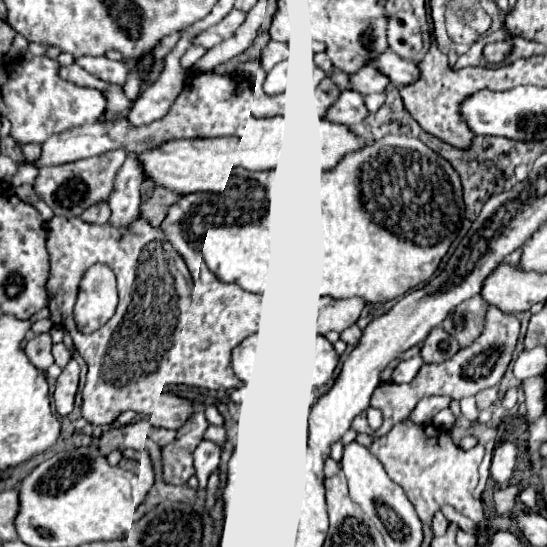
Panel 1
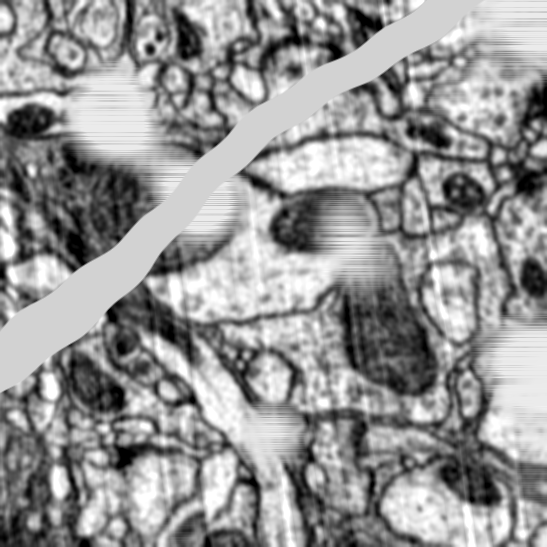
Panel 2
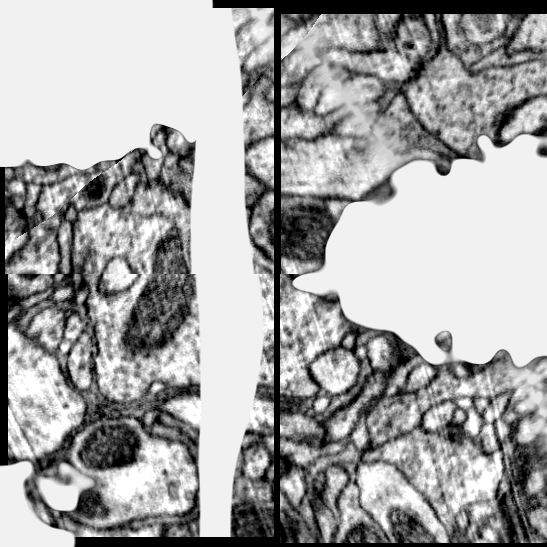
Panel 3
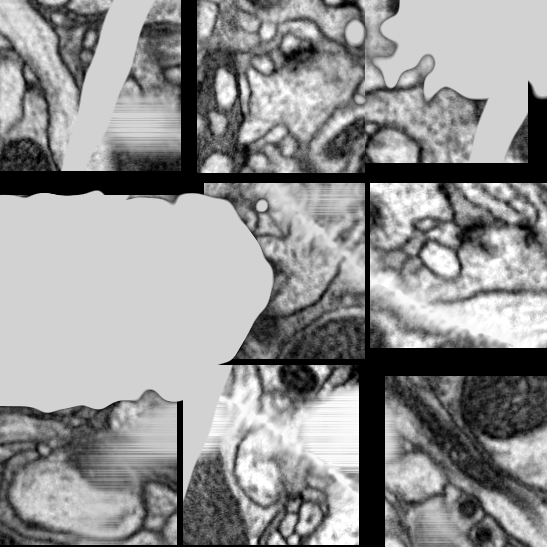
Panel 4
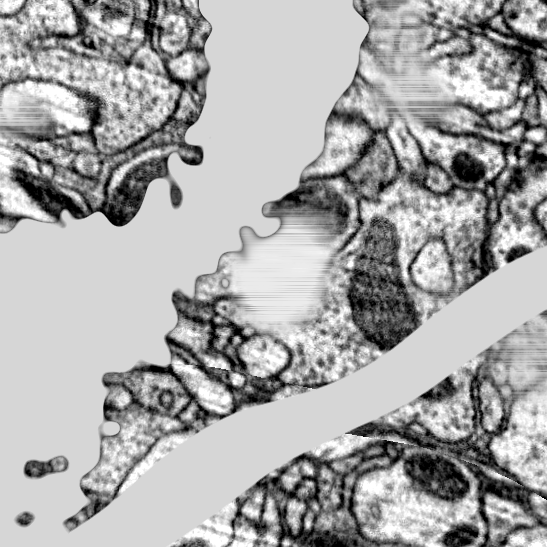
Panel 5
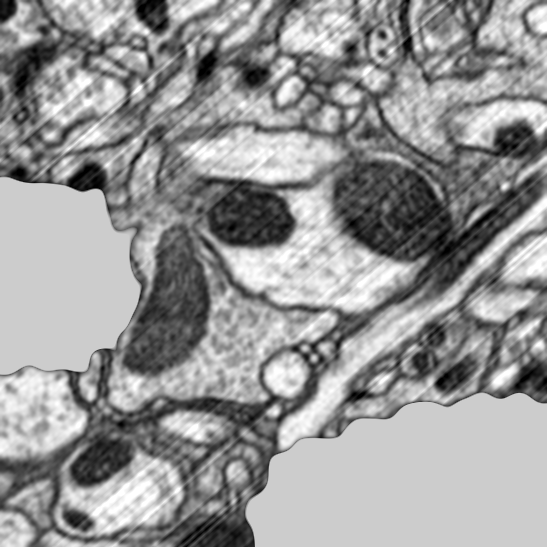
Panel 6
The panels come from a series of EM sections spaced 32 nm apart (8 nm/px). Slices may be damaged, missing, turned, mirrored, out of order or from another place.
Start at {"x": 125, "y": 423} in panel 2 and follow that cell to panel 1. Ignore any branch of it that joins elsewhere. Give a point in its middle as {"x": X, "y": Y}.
{"x": 427, "y": 409}

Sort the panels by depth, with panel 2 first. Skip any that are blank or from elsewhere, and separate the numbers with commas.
2, 4, 1, 6, 5, 3

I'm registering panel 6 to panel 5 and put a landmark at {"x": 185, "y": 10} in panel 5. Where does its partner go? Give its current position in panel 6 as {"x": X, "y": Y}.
{"x": 371, "y": 20}

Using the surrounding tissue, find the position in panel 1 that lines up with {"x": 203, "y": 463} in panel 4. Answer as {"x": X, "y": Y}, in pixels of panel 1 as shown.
{"x": 147, "y": 291}

